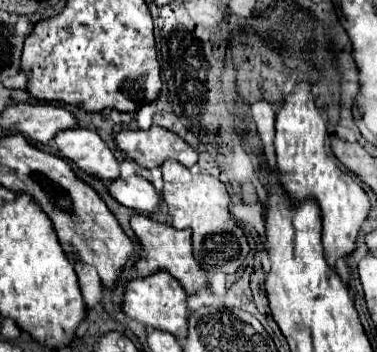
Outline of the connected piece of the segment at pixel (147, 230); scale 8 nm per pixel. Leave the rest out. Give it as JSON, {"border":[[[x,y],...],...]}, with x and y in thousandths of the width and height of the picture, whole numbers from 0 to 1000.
{"border":[[[350,611],[345,639],[377,690],[371,736],[361,747],[361,764],[371,781],[408,781],[419,770],[440,770],[456,787],[477,798],[477,810],[493,821],[499,838],[520,838],[525,827],[552,827],[552,793],[541,764],[531,764],[531,747],[509,724],[509,656],[504,651],[462,651],[456,639],[440,634],[414,634],[393,611]]]}

